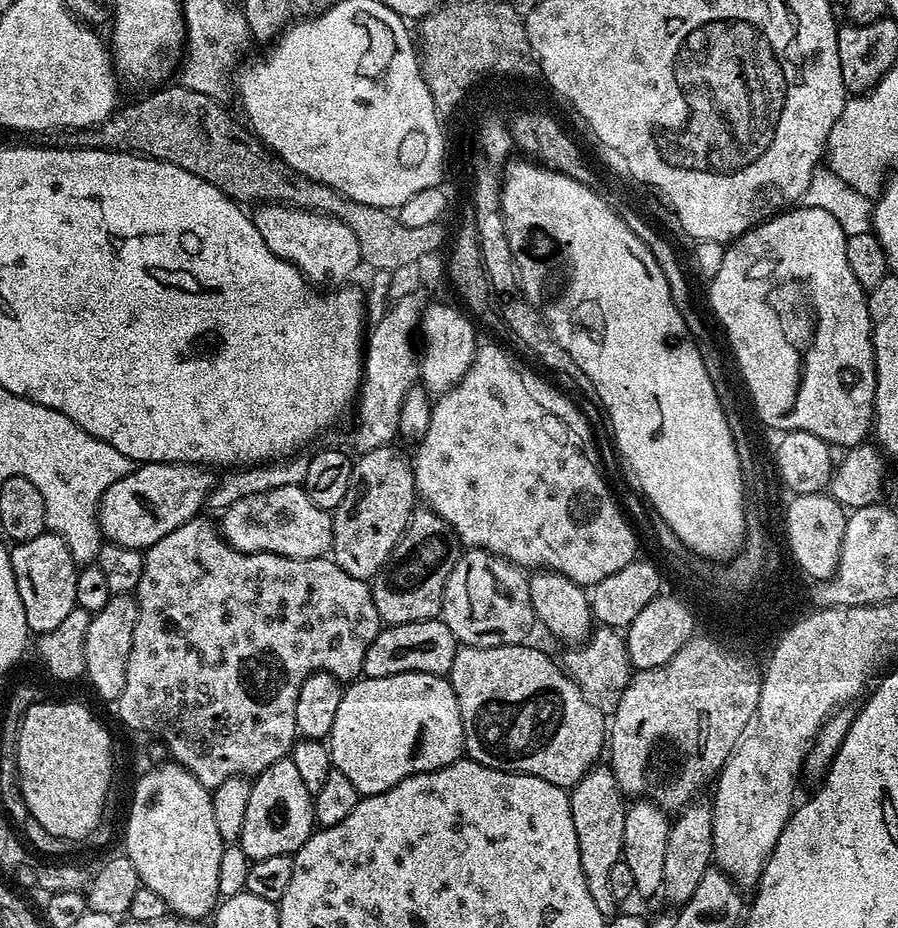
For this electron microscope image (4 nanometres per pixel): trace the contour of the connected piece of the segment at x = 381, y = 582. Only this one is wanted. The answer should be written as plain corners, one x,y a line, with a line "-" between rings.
427,506
417,507
416,511
412,513
398,546
394,546
390,558
384,563
380,573
373,576
370,581
374,606
378,606
381,621
385,625
391,626
437,619
444,597
446,578
450,578
450,570
454,570
461,551
462,545
456,539
456,531
444,519

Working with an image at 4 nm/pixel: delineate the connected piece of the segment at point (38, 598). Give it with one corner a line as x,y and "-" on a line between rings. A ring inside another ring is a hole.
45,530
38,538
21,540
11,549
14,582
18,586
18,598
22,598
22,610
26,610
26,626
29,633
39,634
55,630
61,622
70,618
70,610
76,608
76,573
78,565
70,554
66,542
55,532

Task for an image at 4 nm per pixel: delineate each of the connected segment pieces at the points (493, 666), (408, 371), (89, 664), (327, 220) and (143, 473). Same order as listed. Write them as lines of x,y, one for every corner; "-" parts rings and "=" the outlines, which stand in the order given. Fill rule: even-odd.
527,643
511,644
510,646
498,646
497,648
465,648
461,647
457,651
450,679
452,689
458,698
458,706
462,714
462,730
464,731
464,752
467,759
478,762
487,768
497,768
500,772
521,772
534,778
542,778
554,786
571,790
576,787
577,782
597,763
600,751
606,748
606,720
600,717
600,712
595,708
593,701
585,693
581,692
580,687
574,683
572,677
568,675
559,663
556,664
544,652
539,652
536,648
528,648
=
410,295
395,301
369,333
358,393
358,428
354,436
359,453
387,447
397,437
402,402
419,381
419,359
411,338
422,318
422,304
416,299
415,295
=
135,595
112,596
102,611
92,616
86,630
84,647
84,676
92,688
104,700
120,699
126,686
126,662
130,658
130,646
134,642
134,626
138,622
138,606
=
264,202
251,213
251,217
256,223
258,234
262,234
262,242
270,246
272,253
300,269
302,275
313,285
343,285
347,281
344,279
356,267
361,267
358,238
354,238
354,230
350,230
350,226
346,226
346,222
336,216
323,212
308,212
305,208
275,202
=
140,464
126,473
100,499
100,530
105,541
120,544
124,548
138,548
147,550
158,542
158,538
166,538
170,530
178,530
193,516
201,515
207,505
209,492
214,485
214,477
207,467
198,464

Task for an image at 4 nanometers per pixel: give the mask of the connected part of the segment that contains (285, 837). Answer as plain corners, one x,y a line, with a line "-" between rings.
290,758
274,762
274,766
255,777
250,802
246,805
246,822
242,822
242,834
238,841
249,861
274,858
274,854
292,856
296,853
314,831
312,798
313,793
306,790

